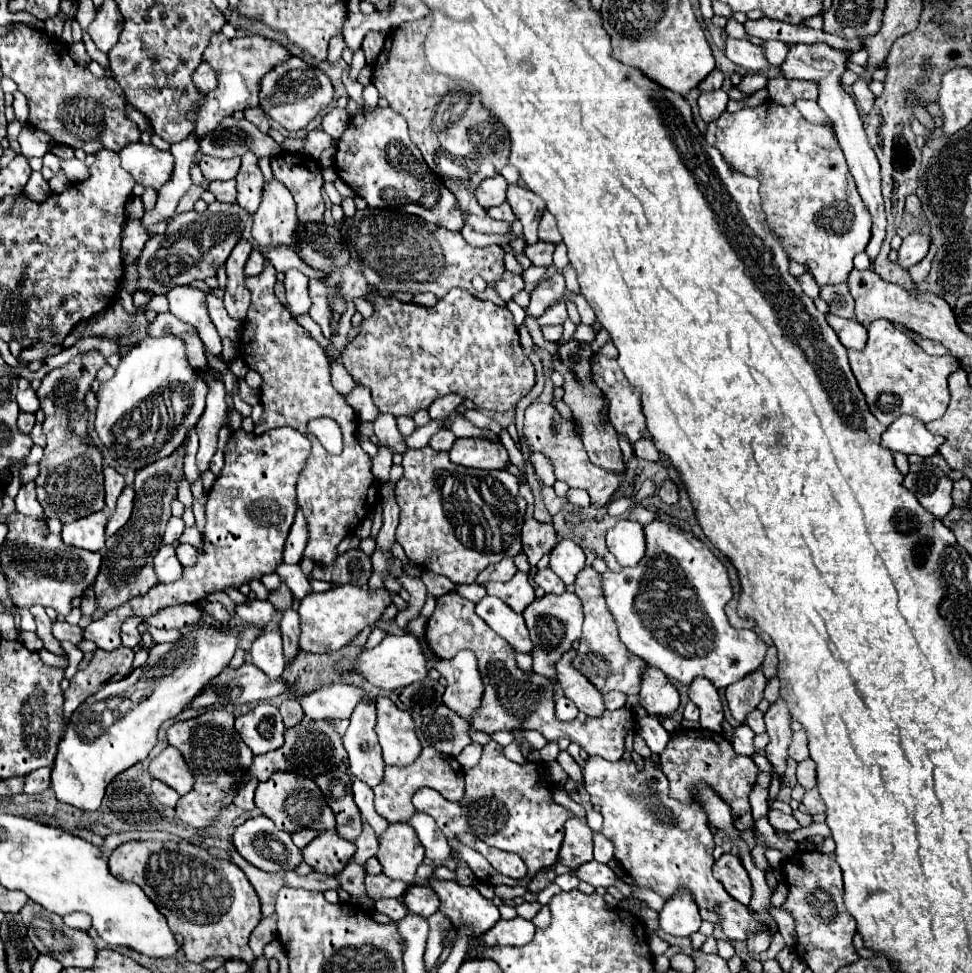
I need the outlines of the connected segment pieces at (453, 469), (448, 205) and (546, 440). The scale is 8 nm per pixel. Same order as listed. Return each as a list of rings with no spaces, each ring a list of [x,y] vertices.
[[[429,446],[407,450],[403,456],[403,468],[403,478],[395,484],[395,500],[401,508],[395,538],[403,546],[407,558],[421,570],[443,574],[455,584],[471,584],[485,566],[495,564],[505,556],[519,554],[519,530],[523,526],[527,502],[519,496],[517,478],[513,474],[507,470],[487,470],[487,474],[473,472],[471,476],[463,476],[461,466],[455,466],[447,452],[435,452]]]
[[[343,76],[343,84],[351,100],[359,104],[359,112],[351,116],[345,134],[337,142],[335,170],[339,178],[371,208],[395,208],[399,212],[421,216],[427,222],[443,226],[451,232],[461,232],[465,226],[459,214],[455,196],[443,186],[443,180],[425,164],[421,150],[411,142],[409,128],[403,116],[391,108],[367,108],[363,102],[363,86]]]
[[[533,402],[525,410],[525,424],[523,424],[523,434],[525,434],[525,446],[531,452],[541,452],[545,454],[551,464],[557,480],[567,482],[571,488],[583,488],[591,496],[591,506],[593,508],[605,508],[613,496],[613,492],[619,488],[619,484],[625,480],[625,472],[615,474],[607,472],[601,466],[595,466],[589,458],[587,452],[583,450],[583,444],[579,442],[579,436],[573,428],[571,420],[565,420],[559,410],[555,410],[551,404],[541,404]]]

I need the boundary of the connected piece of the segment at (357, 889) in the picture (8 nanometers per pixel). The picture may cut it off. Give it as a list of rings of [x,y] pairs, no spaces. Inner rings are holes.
[[[349,860],[347,866],[337,874],[337,880],[345,892],[357,896],[363,902],[363,908],[373,910],[373,900],[367,900],[363,892],[363,880],[365,880],[363,864],[355,864],[353,860]]]

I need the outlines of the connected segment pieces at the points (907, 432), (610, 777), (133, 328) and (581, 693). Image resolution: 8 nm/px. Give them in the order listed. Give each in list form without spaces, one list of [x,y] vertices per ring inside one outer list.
[[[911,416],[897,418],[881,436],[881,444],[891,452],[917,454],[923,458],[933,456],[943,442],[943,436],[931,434],[917,418]]]
[[[589,756],[585,760],[583,768],[583,782],[585,790],[591,796],[591,802],[601,808],[603,814],[603,836],[609,838],[615,844],[615,860],[621,864],[625,874],[629,874],[637,886],[651,888],[657,892],[661,898],[671,898],[671,894],[679,892],[681,888],[687,888],[699,908],[707,908],[719,914],[723,932],[729,940],[747,940],[751,932],[761,932],[767,930],[767,924],[759,922],[753,918],[749,908],[743,904],[737,904],[723,888],[723,884],[711,874],[713,866],[713,832],[707,826],[707,816],[699,804],[685,804],[679,800],[673,800],[669,796],[669,782],[667,776],[661,772],[659,764],[655,764],[651,758],[643,758],[645,766],[643,770],[637,768],[635,760],[617,760],[617,762],[607,762],[605,758],[599,756]]]
[[[111,304],[107,310],[103,310],[103,314],[97,314],[95,318],[87,320],[87,322],[81,322],[79,326],[75,326],[75,330],[69,334],[67,342],[63,344],[63,350],[65,350],[65,346],[73,346],[75,340],[79,340],[79,338],[85,338],[85,336],[101,336],[101,334],[105,334],[105,336],[119,334],[119,340],[127,340],[127,342],[131,342],[135,346],[137,342],[141,342],[147,336],[147,330],[145,328],[147,328],[147,320],[145,320],[143,314],[131,316],[131,314],[127,314],[123,310],[121,304]]]
[[[569,650],[557,662],[557,678],[559,678],[557,684],[563,688],[565,696],[577,704],[577,708],[581,712],[585,712],[587,716],[593,716],[593,718],[601,718],[605,712],[603,694],[599,690],[595,690],[595,686],[571,666],[573,656],[575,656],[575,650]]]

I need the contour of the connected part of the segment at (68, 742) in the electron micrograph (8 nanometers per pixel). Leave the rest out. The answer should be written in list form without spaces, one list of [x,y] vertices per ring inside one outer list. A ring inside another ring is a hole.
[[[225,628],[187,630],[179,642],[155,644],[147,662],[135,668],[133,674],[109,682],[87,698],[71,716],[57,748],[51,772],[51,788],[57,800],[81,810],[97,810],[109,782],[119,772],[147,758],[157,742],[159,726],[175,718],[229,664],[237,642],[237,634]]]

